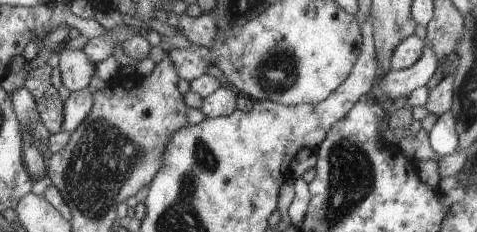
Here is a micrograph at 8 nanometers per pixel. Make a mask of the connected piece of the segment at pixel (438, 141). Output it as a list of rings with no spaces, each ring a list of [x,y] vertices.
[[[452,109],[441,114],[428,132],[431,147],[437,156],[443,157],[453,154],[458,144],[458,133],[456,130],[456,117]]]

